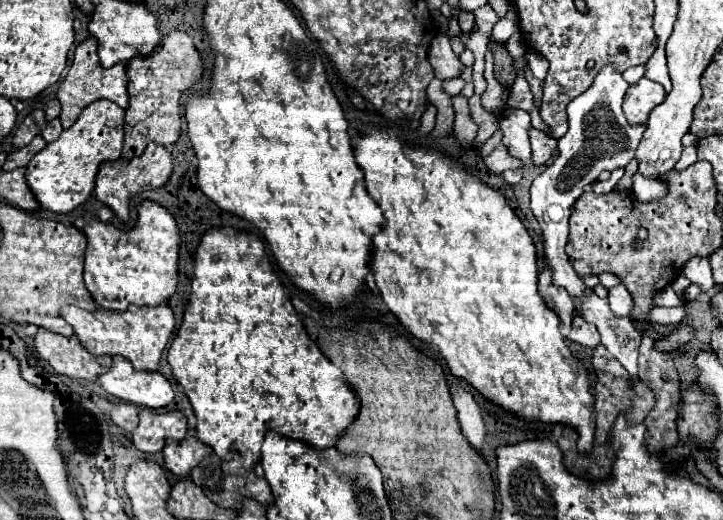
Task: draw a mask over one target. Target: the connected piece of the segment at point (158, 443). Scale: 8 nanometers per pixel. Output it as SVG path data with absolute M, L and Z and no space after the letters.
M179 410L139 412L139 426L133 430L133 444L143 452L159 452L165 438L183 440L187 434L187 418Z

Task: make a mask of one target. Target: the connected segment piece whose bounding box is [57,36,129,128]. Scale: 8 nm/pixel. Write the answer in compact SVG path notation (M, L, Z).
M89 36L87 40L83 40L81 44L77 44L75 48L75 56L73 56L73 64L65 76L65 80L61 82L59 90L57 90L57 98L61 102L61 124L63 128L69 128L81 114L81 110L95 102L95 100L111 100L115 104L119 104L121 108L127 108L127 90L125 90L125 84L127 84L127 76L125 76L125 66L119 62L111 68L103 68L99 58L97 58L97 40L93 36Z

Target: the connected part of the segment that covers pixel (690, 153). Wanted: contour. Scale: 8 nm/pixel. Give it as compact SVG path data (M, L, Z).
M689 146L689 148L683 150L683 154L681 154L681 158L679 158L679 162L677 162L677 170L683 170L683 168L695 164L695 162L697 162L697 150L695 150L695 146Z

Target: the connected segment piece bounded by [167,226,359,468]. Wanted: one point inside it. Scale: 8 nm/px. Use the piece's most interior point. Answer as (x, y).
(246, 363)

